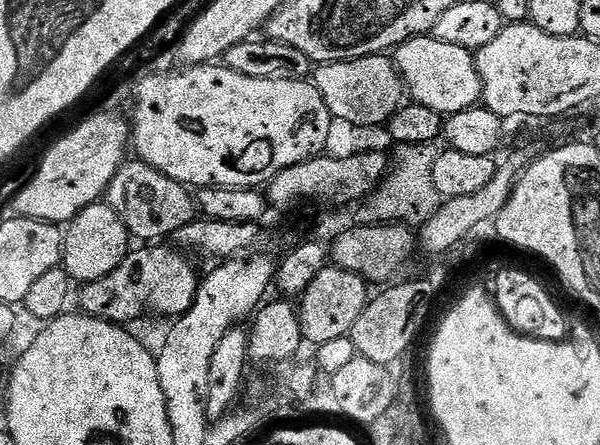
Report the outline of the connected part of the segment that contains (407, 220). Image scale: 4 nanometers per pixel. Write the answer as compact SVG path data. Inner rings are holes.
M402 144L395 149L396 157L390 160L390 171L380 182L380 187L355 209L357 225L402 224L419 226L439 210L442 197L434 190L434 158L438 148L431 144ZM361 207L361 208L360 208ZM360 208L360 209L359 209Z

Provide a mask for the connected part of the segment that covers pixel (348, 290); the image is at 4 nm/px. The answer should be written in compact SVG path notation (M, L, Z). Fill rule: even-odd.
M326 266L310 282L304 295L298 300L300 315L300 335L309 345L331 342L333 338L342 338L351 333L354 322L364 313L370 299L370 285L358 274L342 270L335 266Z

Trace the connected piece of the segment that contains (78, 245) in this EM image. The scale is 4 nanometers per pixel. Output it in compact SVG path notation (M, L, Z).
M97 202L83 208L73 220L68 221L63 234L62 266L70 279L81 285L110 274L130 251L128 228L107 202Z

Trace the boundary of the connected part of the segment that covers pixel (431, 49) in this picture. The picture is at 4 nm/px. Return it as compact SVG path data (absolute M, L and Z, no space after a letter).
M430 34L415 36L395 48L394 63L411 103L426 106L426 110L434 110L442 118L481 103L483 92L476 57L462 46L438 42Z

